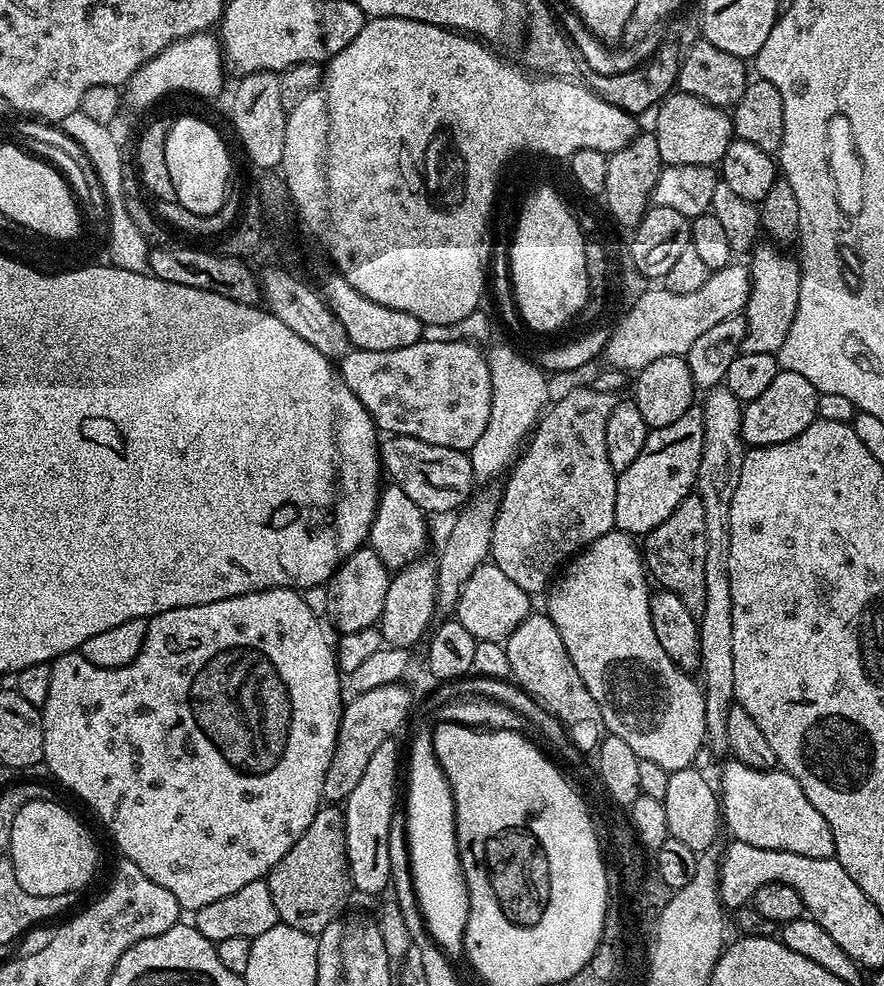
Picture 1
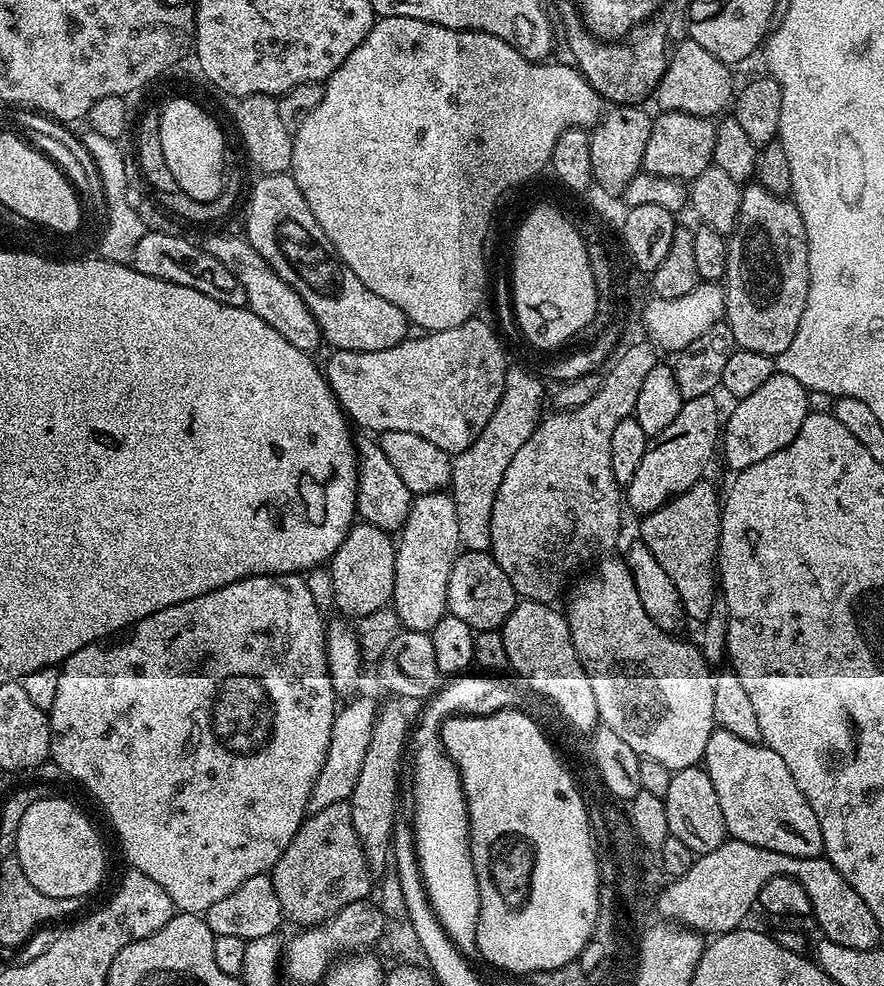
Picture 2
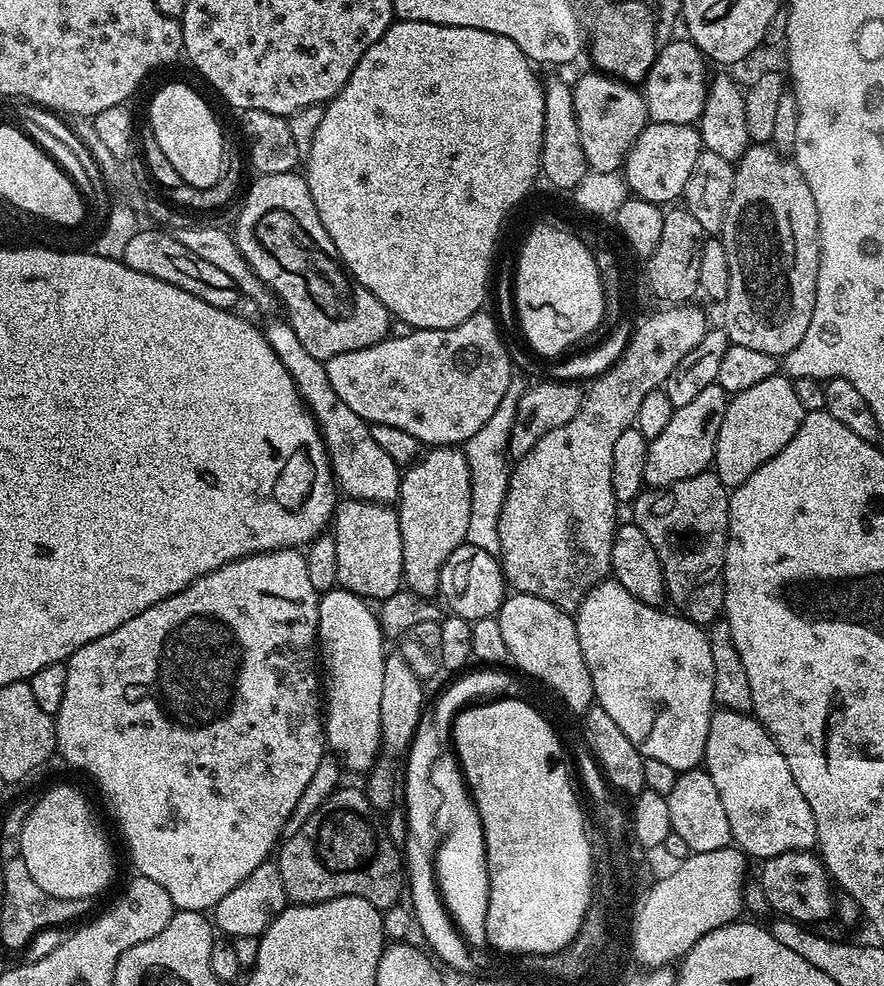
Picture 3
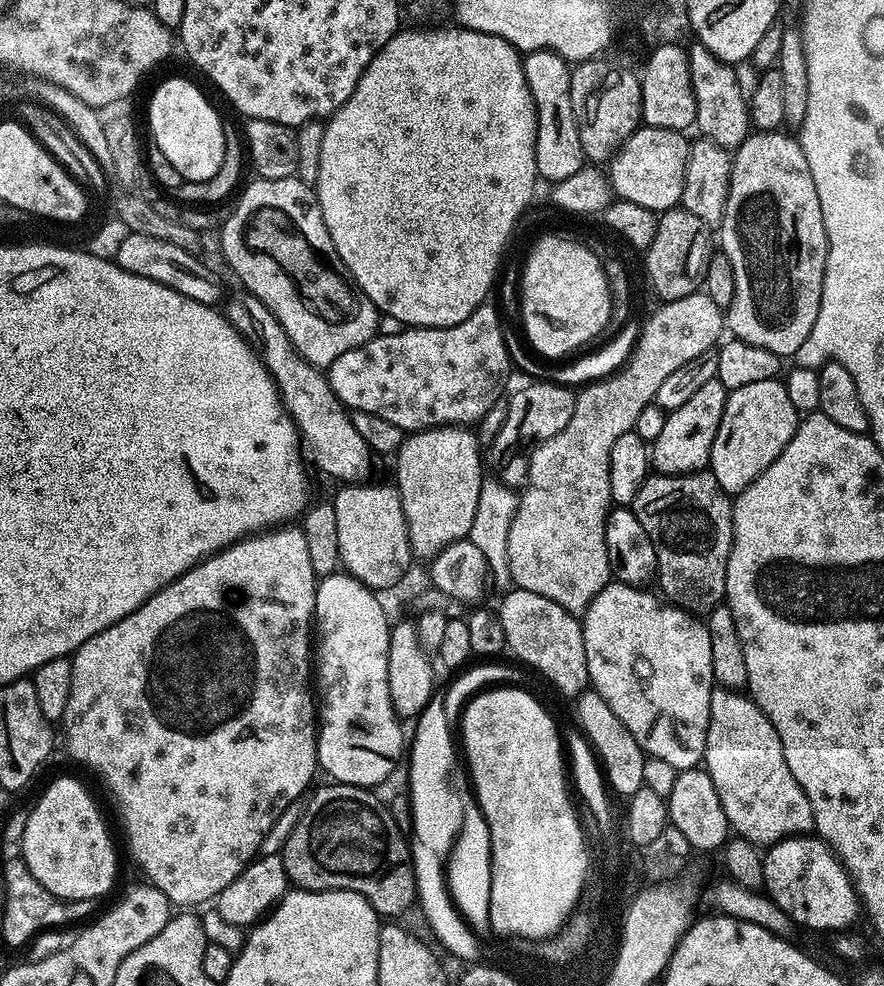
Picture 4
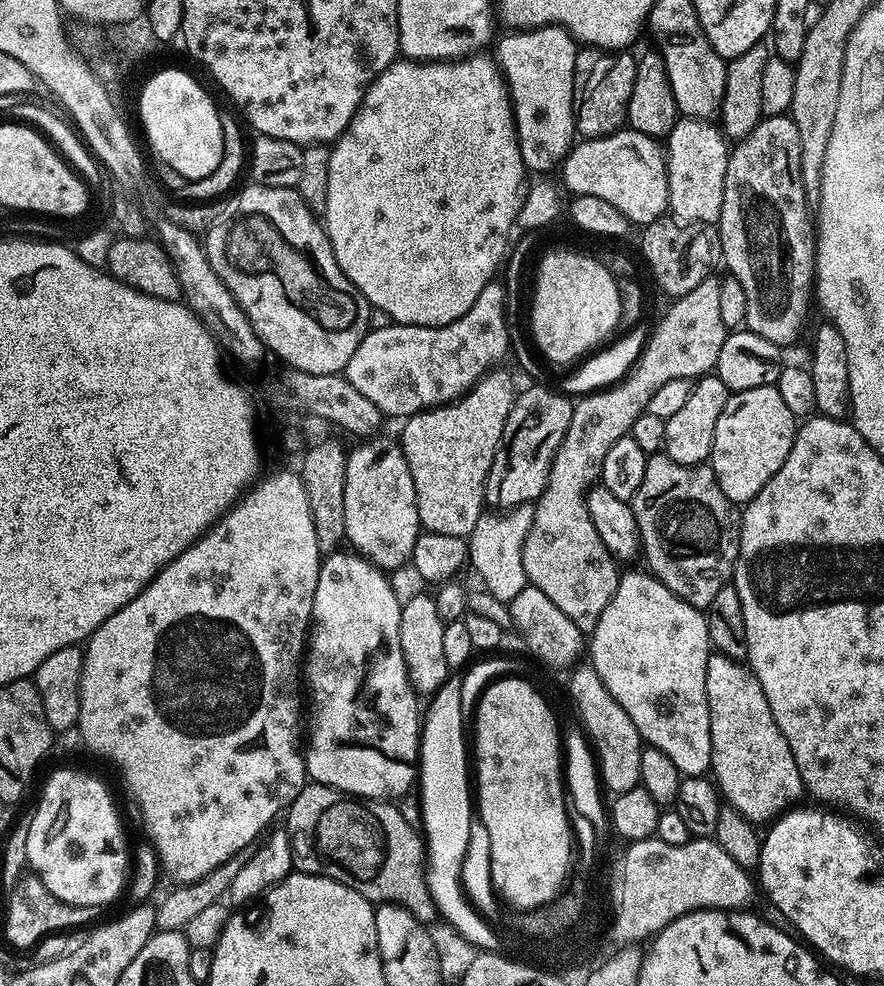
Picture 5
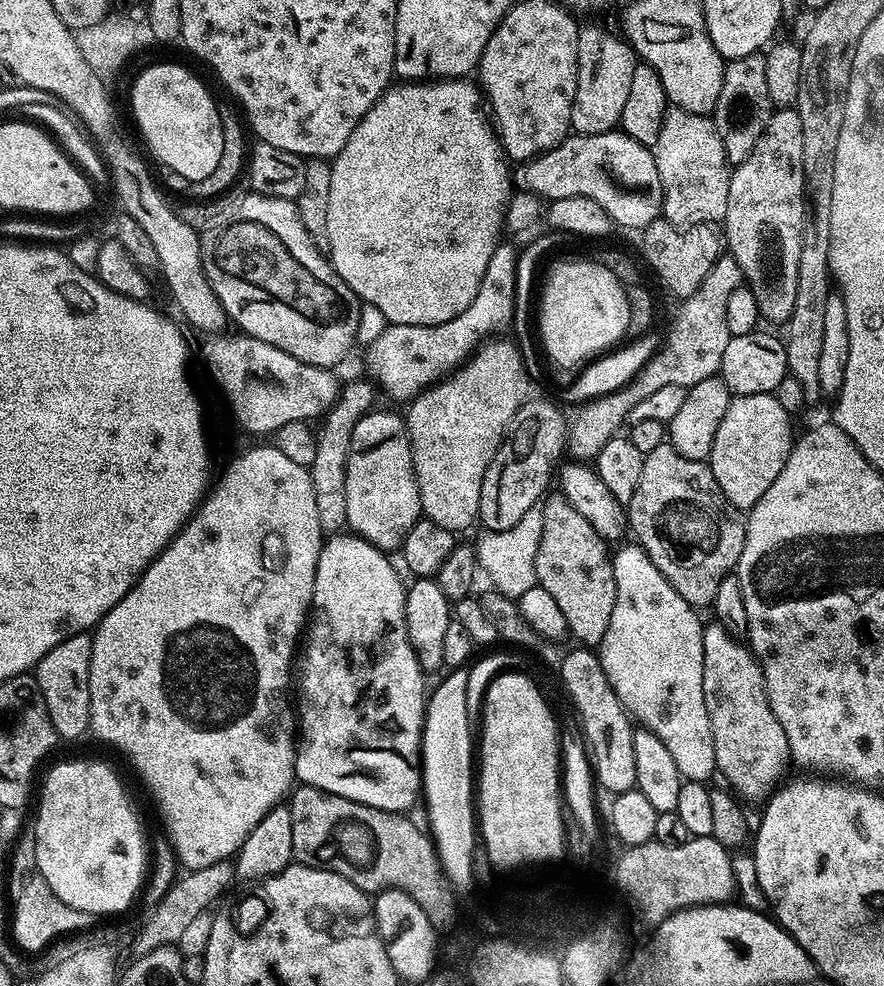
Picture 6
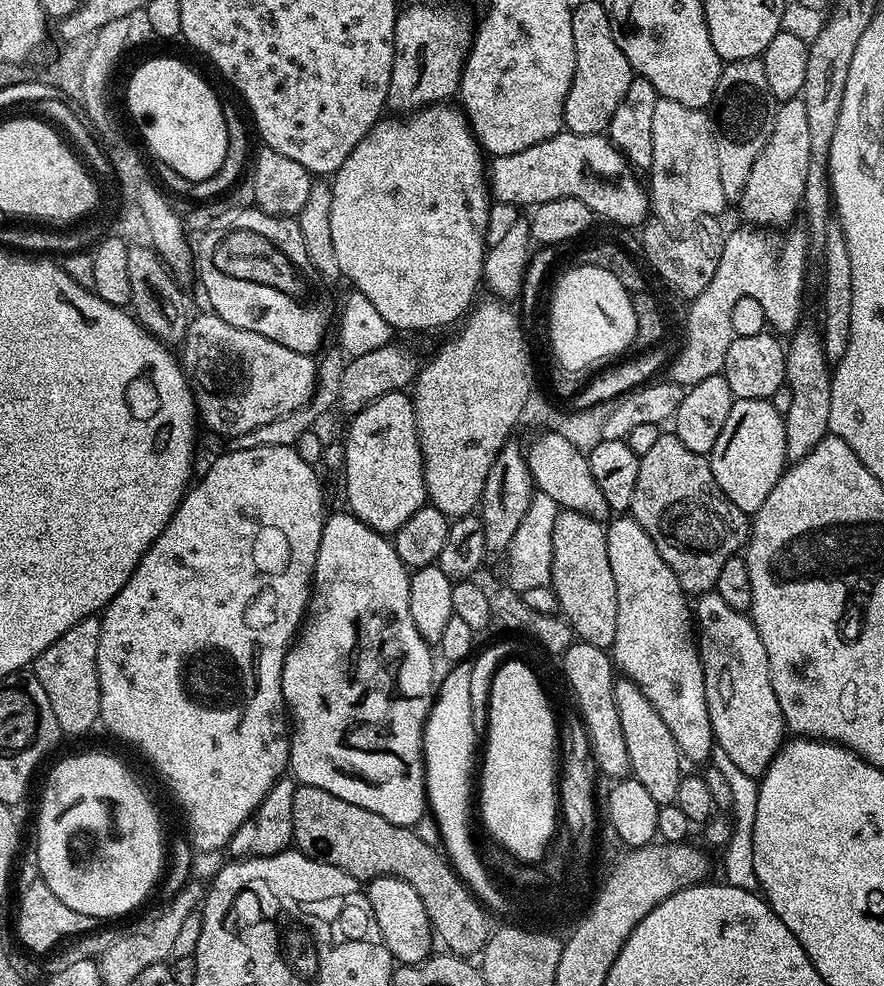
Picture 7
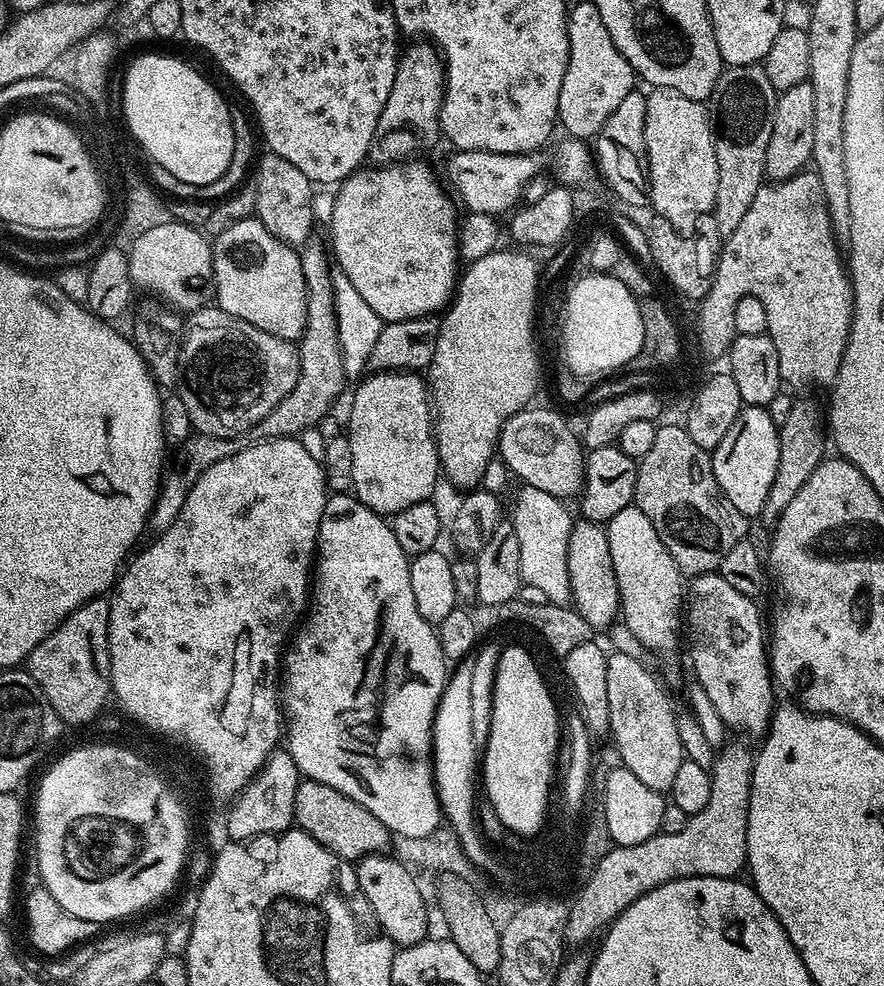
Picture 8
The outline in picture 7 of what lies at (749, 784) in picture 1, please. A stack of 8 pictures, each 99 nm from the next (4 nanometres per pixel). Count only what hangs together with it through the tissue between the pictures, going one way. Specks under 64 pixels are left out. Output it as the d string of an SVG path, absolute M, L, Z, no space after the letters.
M714 590L695 597L694 624L698 629L698 651L704 667L704 689L712 739L717 747L730 754L742 774L759 778L768 771L770 762L786 740L782 706L778 706L778 694L774 694L774 686L770 682L770 662L766 658L766 646L762 646L762 638L758 638L758 630L752 624L751 615L734 610L734 606L726 606L725 599Z

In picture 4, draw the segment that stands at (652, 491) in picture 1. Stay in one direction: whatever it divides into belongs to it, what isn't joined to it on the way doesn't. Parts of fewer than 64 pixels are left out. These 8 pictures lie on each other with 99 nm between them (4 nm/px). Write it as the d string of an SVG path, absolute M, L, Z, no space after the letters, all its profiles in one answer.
M718 379L705 382L683 406L665 415L662 434L650 444L650 464L657 473L681 476L683 472L703 472L709 467L714 434L718 434L718 422L722 422L729 391Z

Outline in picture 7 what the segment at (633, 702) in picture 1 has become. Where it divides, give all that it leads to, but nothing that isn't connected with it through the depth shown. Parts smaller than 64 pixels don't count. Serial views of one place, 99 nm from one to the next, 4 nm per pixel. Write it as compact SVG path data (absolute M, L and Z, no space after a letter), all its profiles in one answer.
M624 514L614 520L606 528L606 554L610 554L610 571L614 573L614 586L618 594L618 630L614 630L614 642L610 649L613 665L627 679L633 680L642 690L642 694L646 694L646 698L650 698L650 706L654 706L662 722L670 726L670 734L674 734L674 742L681 753L687 759L689 756L692 760L707 761L711 757L714 741L710 714L706 706L704 667L700 661L697 641L694 639L689 597L681 590L674 570L670 570L662 554L658 554L650 534L646 534L646 530L642 530L642 526L638 526L638 522L632 519L631 515Z

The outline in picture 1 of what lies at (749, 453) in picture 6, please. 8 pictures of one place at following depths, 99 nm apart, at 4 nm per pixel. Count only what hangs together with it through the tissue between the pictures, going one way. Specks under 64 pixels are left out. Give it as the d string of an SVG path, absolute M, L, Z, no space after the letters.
M780 371L774 378L774 382L770 382L770 387L761 396L743 405L740 433L745 445L761 448L790 442L790 438L798 438L802 430L806 430L818 419L816 415L817 395L815 386L806 382L802 374Z

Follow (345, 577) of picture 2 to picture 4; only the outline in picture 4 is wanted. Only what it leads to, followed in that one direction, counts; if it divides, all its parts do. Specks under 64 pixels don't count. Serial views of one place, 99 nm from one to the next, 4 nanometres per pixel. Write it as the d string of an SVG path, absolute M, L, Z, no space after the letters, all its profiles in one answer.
M361 482L341 487L336 497L331 497L330 503L334 506L334 515L338 521L338 550L343 571L362 581L366 587L373 590L386 586L394 586L408 567L414 563L410 538L408 537L408 523L406 514L402 510L402 498L396 489L395 483L372 484Z

